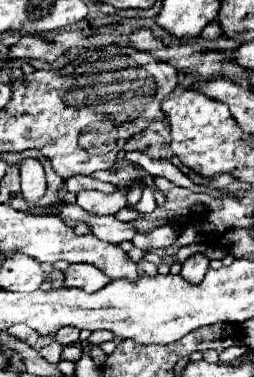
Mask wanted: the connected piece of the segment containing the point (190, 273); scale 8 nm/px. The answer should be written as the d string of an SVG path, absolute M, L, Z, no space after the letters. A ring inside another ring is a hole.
M198 253L198 255L192 255L192 257L182 265L180 275L182 275L186 281L198 285L198 283L204 279L206 271L208 271L208 259L206 259L202 253Z

